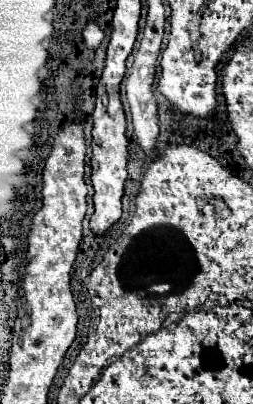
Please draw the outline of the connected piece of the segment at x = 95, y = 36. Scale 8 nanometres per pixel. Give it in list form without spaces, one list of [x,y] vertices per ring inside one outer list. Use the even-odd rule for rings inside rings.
[[[89,21],[87,27],[85,27],[85,31],[83,31],[83,43],[85,43],[87,51],[97,49],[97,47],[101,45],[103,37],[105,37],[105,35],[103,35],[103,29],[99,27],[99,23],[97,23],[97,21]]]

